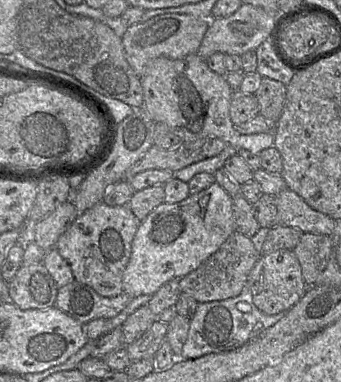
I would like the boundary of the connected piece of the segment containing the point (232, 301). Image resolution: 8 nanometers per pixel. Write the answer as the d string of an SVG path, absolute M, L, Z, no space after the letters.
M249 285L241 293L225 300L198 303L196 312L190 319L187 339L180 354L181 359L197 359L206 354L227 352L238 348L261 335L266 329L275 325L285 313L266 315L253 303Z

